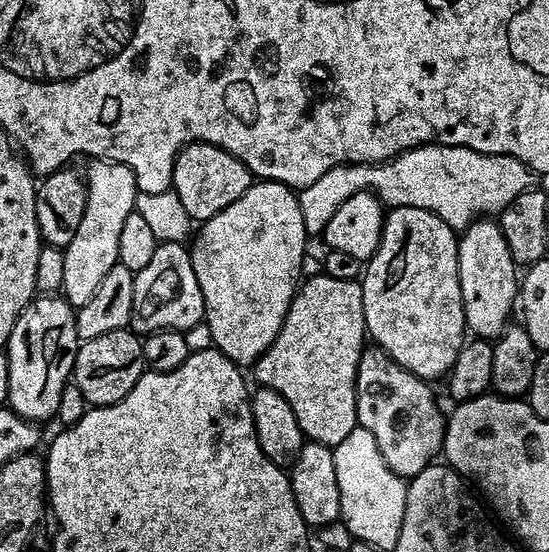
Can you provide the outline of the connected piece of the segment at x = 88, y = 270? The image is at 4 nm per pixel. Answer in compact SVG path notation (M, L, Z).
M94 160L84 170L86 184L86 207L84 220L76 228L76 236L64 248L64 280L61 293L71 306L77 308L92 300L92 292L100 288L100 280L108 276L113 266L118 265L120 232L124 229L124 220L135 213L134 201L139 196L134 173L124 164Z

